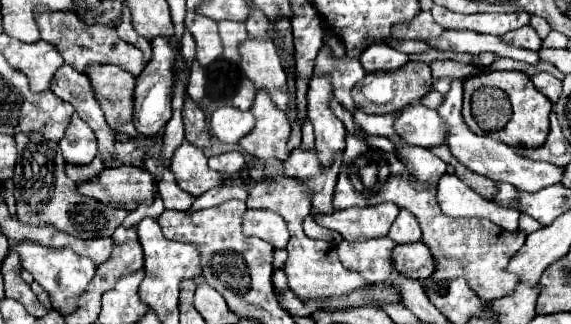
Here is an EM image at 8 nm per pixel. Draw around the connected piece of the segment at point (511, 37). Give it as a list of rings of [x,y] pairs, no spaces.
[[[521,26],[517,30],[511,30],[509,34],[503,36],[505,42],[511,42],[515,46],[523,46],[529,50],[539,50],[541,48],[541,38],[537,36],[533,26]]]

